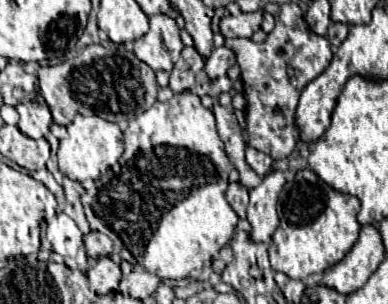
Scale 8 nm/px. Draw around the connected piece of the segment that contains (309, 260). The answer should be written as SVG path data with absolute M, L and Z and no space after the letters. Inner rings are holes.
M310 169L298 171L280 193L280 227L272 237L274 245L270 249L272 269L286 273L290 279L306 279L310 275L324 273L356 243L360 233L360 223L356 221L358 211L358 197L332 189Z

